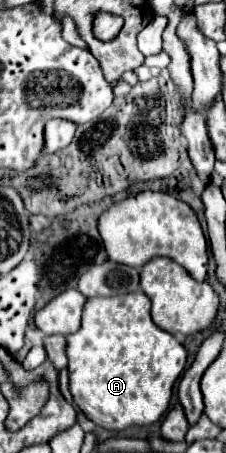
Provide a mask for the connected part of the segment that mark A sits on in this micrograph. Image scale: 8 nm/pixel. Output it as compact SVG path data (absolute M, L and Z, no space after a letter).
M134 292L118 298L90 298L82 314L82 326L68 338L68 372L70 392L76 406L96 426L106 430L126 430L130 426L156 424L172 404L174 382L186 366L186 350L176 336L158 328L150 318L150 298L144 292Z

